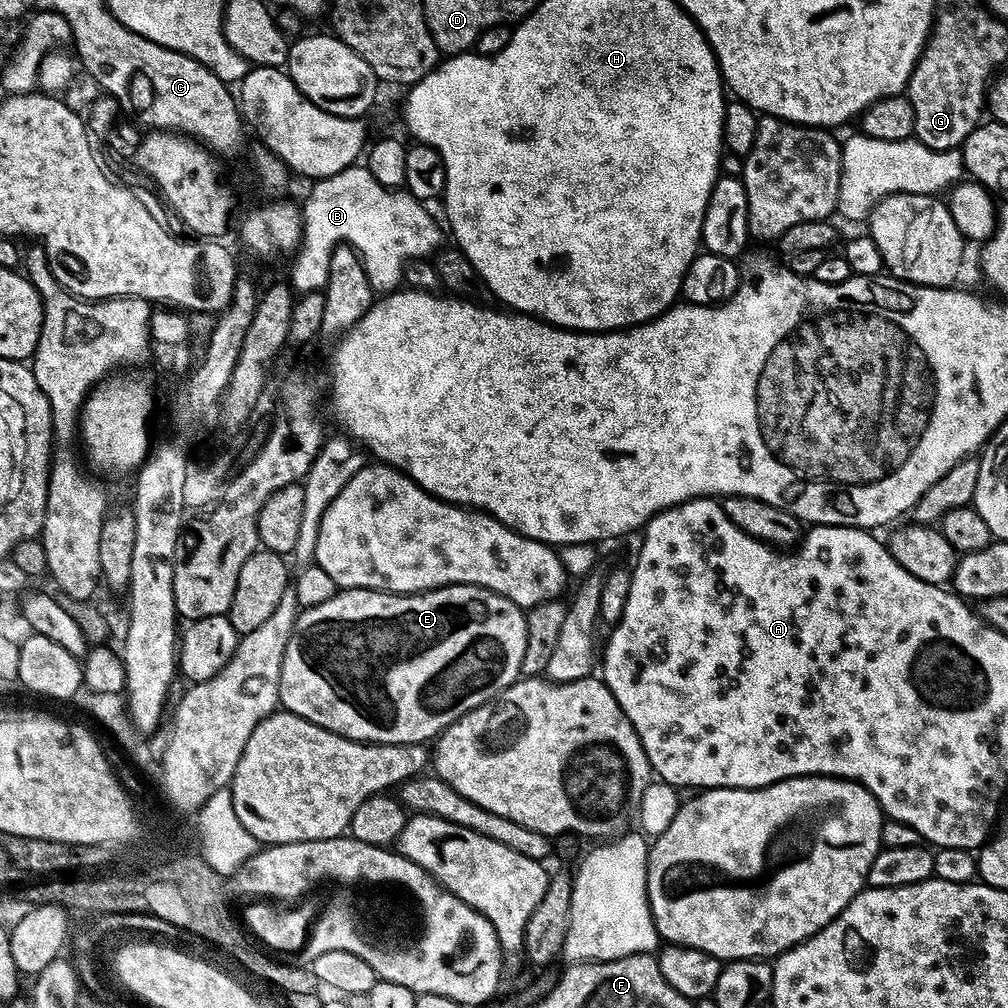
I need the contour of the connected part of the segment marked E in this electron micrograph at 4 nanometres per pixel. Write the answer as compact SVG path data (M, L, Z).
M451 584L445 588L433 588L427 592L411 594L397 594L374 588L337 590L330 602L305 608L297 615L290 638L286 642L286 654L280 667L280 704L283 711L298 714L339 736L363 740L365 744L424 744L435 741L459 716L465 716L479 704L485 704L487 700L498 695L503 688L509 688L511 684L516 683L520 676L522 654L526 650L525 615L525 609L504 596L473 584Z

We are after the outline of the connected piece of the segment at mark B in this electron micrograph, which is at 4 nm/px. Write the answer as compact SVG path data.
M367 166L348 167L311 186L302 203L302 235L290 277L293 293L323 289L330 270L330 254L340 244L350 245L362 258L373 293L387 294L401 287L406 261L431 257L445 243L439 222L421 201L406 190L382 186Z

